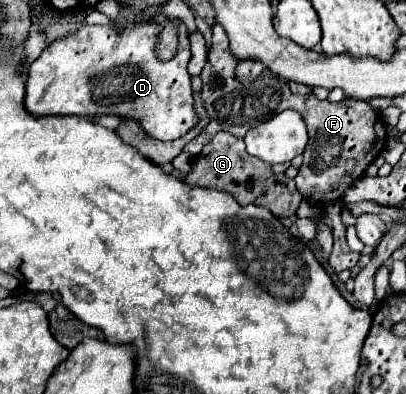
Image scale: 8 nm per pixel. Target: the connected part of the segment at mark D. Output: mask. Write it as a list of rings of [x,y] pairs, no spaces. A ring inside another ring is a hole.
[[[129,21],[129,27],[125,27],[125,31],[119,35],[115,29],[111,27],[89,27],[89,25],[83,25],[77,33],[69,35],[69,37],[63,37],[61,41],[53,41],[51,45],[47,45],[41,53],[41,57],[37,61],[31,63],[29,67],[29,77],[27,77],[27,83],[25,83],[25,109],[31,113],[31,115],[101,115],[101,113],[111,113],[111,115],[121,115],[121,113],[129,113],[129,117],[137,117],[141,121],[141,127],[153,135],[153,137],[159,137],[159,139],[177,139],[181,135],[185,135],[195,123],[197,123],[197,115],[193,111],[193,97],[191,97],[191,77],[187,73],[187,63],[189,63],[189,39],[187,39],[187,27],[185,25],[179,25],[179,51],[175,55],[175,59],[171,61],[157,61],[155,59],[155,53],[153,53],[153,45],[155,45],[155,37],[157,37],[157,25],[155,23],[141,23],[141,25],[135,25],[135,21]]]

